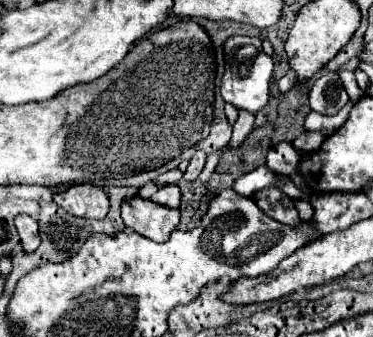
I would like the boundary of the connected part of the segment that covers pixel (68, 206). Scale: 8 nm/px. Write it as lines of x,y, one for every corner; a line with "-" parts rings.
72,184
70,188
56,192
54,202
66,212
80,218
102,220
108,214
108,196
100,186
92,184

